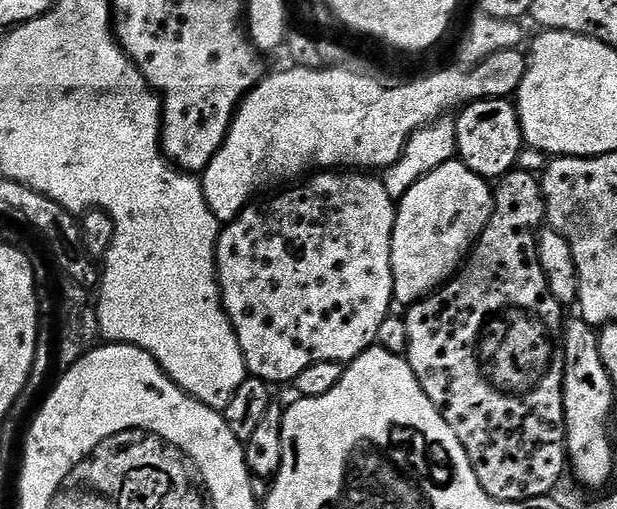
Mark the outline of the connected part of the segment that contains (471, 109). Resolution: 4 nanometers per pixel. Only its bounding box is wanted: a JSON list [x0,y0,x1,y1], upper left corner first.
[455,99,523,181]

